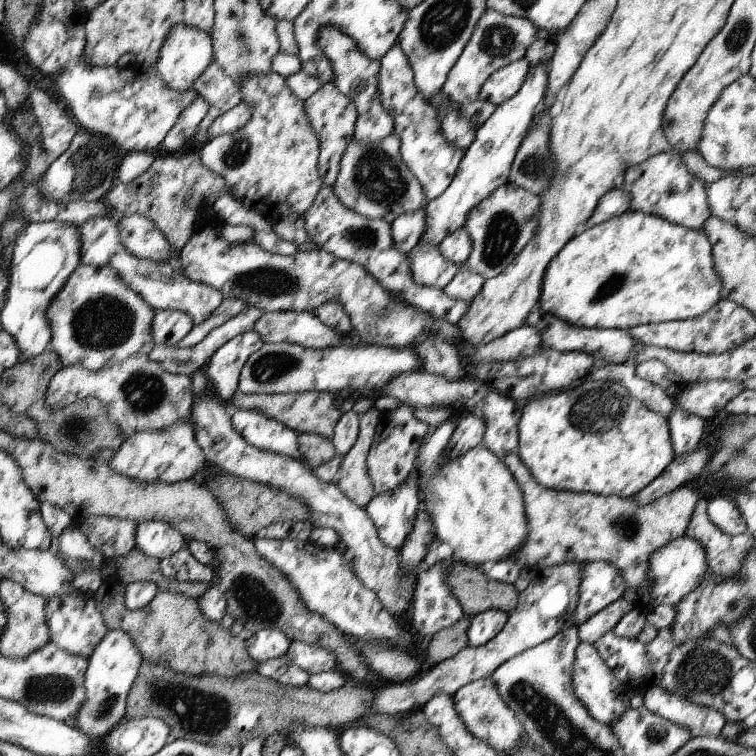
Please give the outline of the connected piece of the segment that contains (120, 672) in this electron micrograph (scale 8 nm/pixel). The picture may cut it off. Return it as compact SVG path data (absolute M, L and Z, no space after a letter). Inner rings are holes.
M110 630L88 658L88 672L85 673L86 702L76 714L78 730L91 739L104 738L125 718L128 696L134 680L140 676L144 658L130 634L124 630Z

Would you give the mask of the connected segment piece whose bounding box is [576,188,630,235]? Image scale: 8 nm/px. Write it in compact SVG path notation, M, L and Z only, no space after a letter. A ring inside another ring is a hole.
M619 188L609 190L604 196L602 196L602 198L600 198L600 200L598 200L598 204L596 208L594 208L592 216L590 216L584 224L578 226L576 235L588 230L588 228L592 228L592 226L596 226L601 222L607 221L612 217L628 211L629 206L630 193L624 192Z

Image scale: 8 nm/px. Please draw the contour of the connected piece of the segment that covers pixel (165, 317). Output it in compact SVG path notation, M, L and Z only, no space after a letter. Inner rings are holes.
M176 309L157 310L154 314L153 336L156 345L176 347L194 328L193 318Z

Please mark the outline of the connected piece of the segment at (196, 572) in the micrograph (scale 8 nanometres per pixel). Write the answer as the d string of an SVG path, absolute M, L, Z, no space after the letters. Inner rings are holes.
M187 546L159 561L159 569L168 580L209 583L213 576L210 564L206 566L198 562L197 557Z

